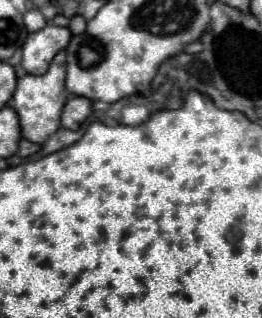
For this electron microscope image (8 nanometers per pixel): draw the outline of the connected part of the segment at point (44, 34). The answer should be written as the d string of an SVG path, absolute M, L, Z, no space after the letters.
M47 24L45 28L29 34L23 44L23 60L21 66L29 74L43 74L49 68L53 56L67 48L71 40L69 28L61 28L55 24Z

